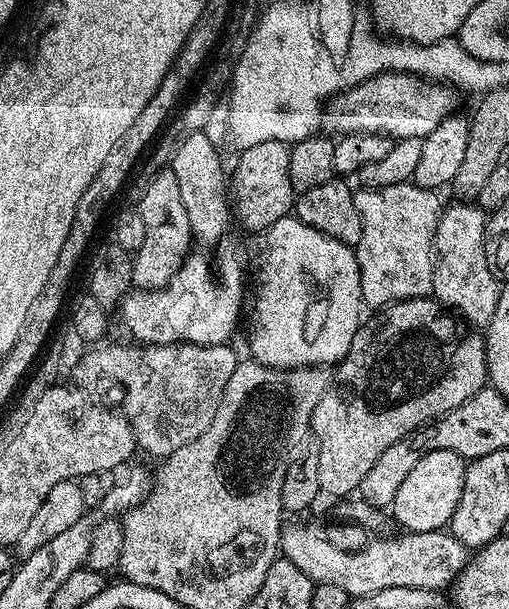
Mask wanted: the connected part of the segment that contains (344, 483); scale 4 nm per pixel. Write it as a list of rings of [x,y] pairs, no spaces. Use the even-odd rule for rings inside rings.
[[[433,297],[409,298],[403,302],[394,302],[388,307],[379,309],[375,314],[378,314],[375,318],[367,317],[359,325],[356,336],[352,340],[352,348],[348,348],[346,357],[337,363],[330,379],[330,387],[324,392],[324,396],[320,396],[320,404],[316,404],[316,412],[310,421],[312,438],[318,441],[316,453],[320,464],[320,491],[323,495],[331,494],[334,500],[342,500],[353,495],[364,480],[364,476],[368,476],[372,464],[376,464],[376,460],[380,460],[380,456],[388,448],[392,448],[392,444],[409,439],[415,432],[421,431],[427,424],[433,423],[430,422],[433,418],[441,419],[448,412],[452,412],[452,408],[456,408],[460,404],[464,404],[464,400],[476,396],[476,392],[480,392],[488,382],[485,337],[481,333],[471,332],[465,325],[458,326],[459,319],[453,313],[448,312],[447,307]]]

